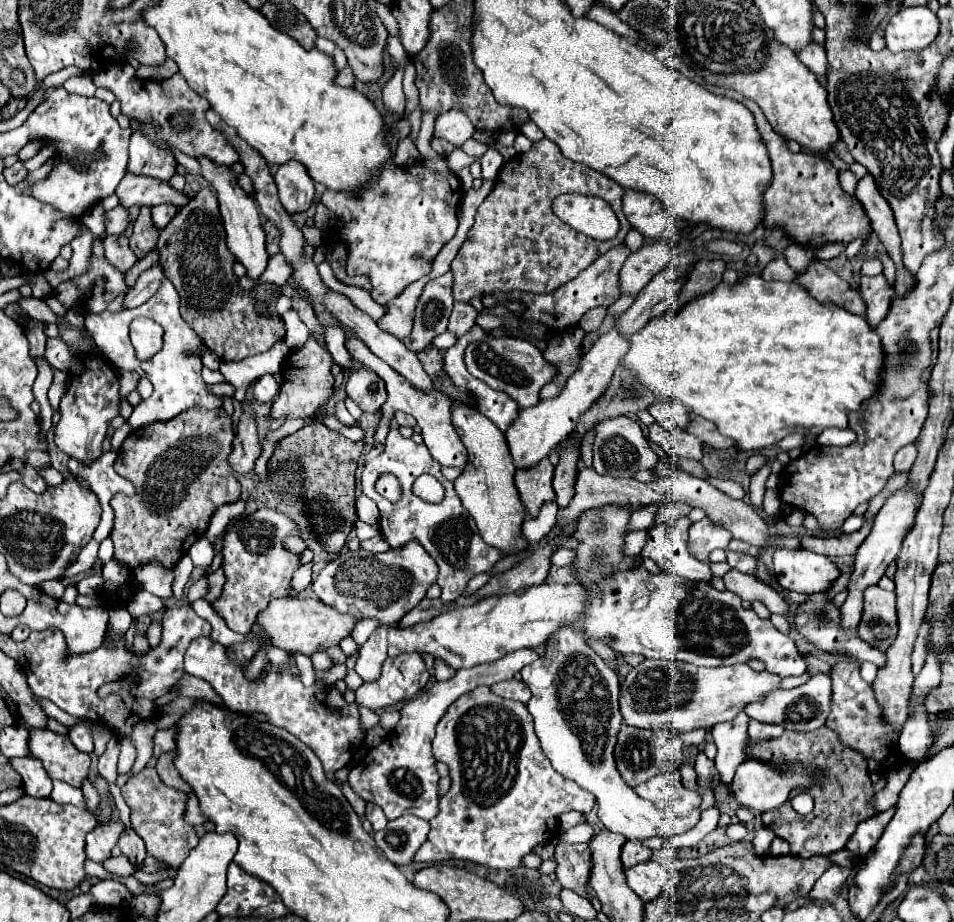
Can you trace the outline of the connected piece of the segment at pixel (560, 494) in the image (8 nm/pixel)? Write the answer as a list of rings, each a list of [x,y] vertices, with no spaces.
[[[565,450],[563,454],[559,454],[559,464],[555,466],[555,476],[553,476],[553,490],[555,490],[555,502],[559,504],[559,508],[565,508],[575,490],[575,474],[577,474],[577,460],[579,454],[577,450]]]

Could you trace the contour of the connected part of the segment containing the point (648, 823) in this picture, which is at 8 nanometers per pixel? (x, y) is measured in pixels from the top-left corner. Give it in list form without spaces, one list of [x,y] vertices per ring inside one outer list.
[[[577,620],[573,626],[557,630],[547,642],[545,656],[521,670],[523,682],[533,694],[527,708],[533,714],[541,748],[559,774],[577,782],[597,798],[599,820],[607,830],[623,834],[625,838],[669,836],[663,812],[649,800],[639,798],[615,766],[613,748],[623,722],[617,700],[619,680],[589,646],[581,622],[583,620]]]

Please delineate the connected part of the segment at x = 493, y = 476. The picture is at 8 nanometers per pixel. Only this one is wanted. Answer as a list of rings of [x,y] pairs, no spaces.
[[[451,398],[451,414],[453,414],[453,426],[463,440],[471,464],[465,468],[465,472],[453,482],[455,492],[461,498],[463,506],[469,510],[473,520],[477,522],[481,538],[499,550],[505,550],[507,554],[515,554],[527,546],[527,542],[521,538],[521,524],[525,520],[523,514],[523,502],[517,494],[513,474],[515,466],[509,454],[509,446],[505,442],[505,434],[489,422],[489,418],[477,414],[471,406],[465,406],[463,402],[457,402]]]

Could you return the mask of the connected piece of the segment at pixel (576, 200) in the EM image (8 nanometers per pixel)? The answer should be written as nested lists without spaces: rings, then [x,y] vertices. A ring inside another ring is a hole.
[[[563,194],[555,200],[555,214],[577,232],[597,240],[613,238],[617,232],[617,218],[601,198]]]

